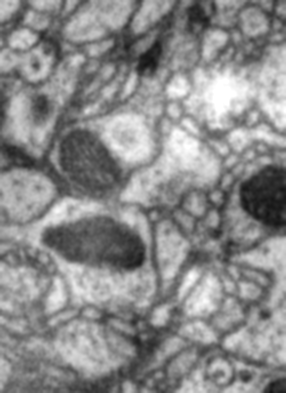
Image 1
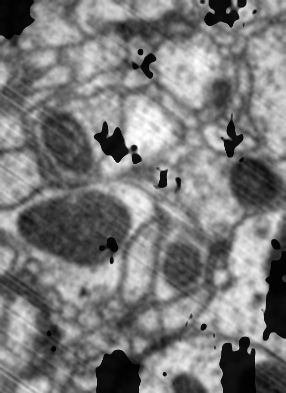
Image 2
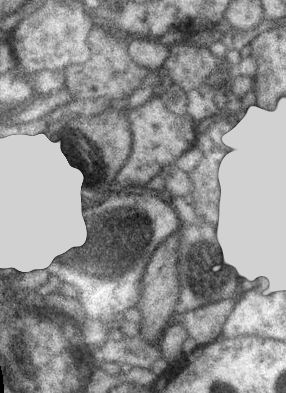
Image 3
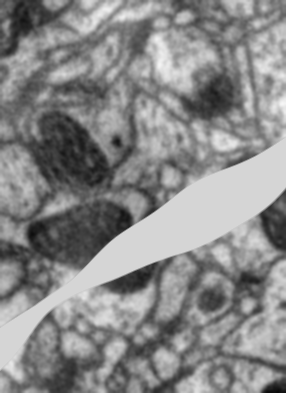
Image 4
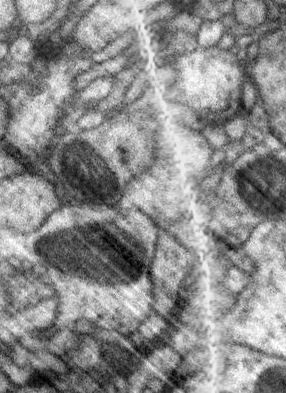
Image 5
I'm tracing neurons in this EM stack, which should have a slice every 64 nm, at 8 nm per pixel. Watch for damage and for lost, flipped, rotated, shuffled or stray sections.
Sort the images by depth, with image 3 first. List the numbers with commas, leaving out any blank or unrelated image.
3, 2, 4, 5, 1

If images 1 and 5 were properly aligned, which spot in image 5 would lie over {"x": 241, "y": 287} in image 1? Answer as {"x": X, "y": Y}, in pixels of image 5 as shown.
{"x": 238, "y": 277}

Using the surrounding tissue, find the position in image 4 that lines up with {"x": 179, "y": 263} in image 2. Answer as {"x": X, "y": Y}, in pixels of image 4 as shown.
{"x": 207, "y": 294}

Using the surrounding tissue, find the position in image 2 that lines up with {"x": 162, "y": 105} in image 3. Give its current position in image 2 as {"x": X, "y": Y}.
{"x": 150, "y": 95}

